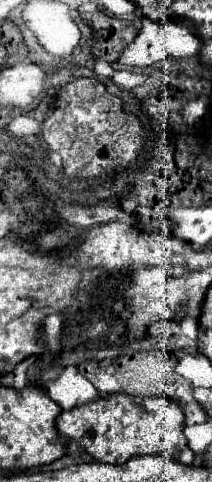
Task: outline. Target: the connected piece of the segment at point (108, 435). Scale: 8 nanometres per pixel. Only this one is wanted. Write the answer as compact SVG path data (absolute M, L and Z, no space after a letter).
M100 396L98 400L62 412L56 420L56 428L62 436L78 442L94 460L108 464L124 464L132 456L162 454L172 460L190 466L194 464L192 450L184 436L184 414L180 406L162 398L138 398L138 396Z

